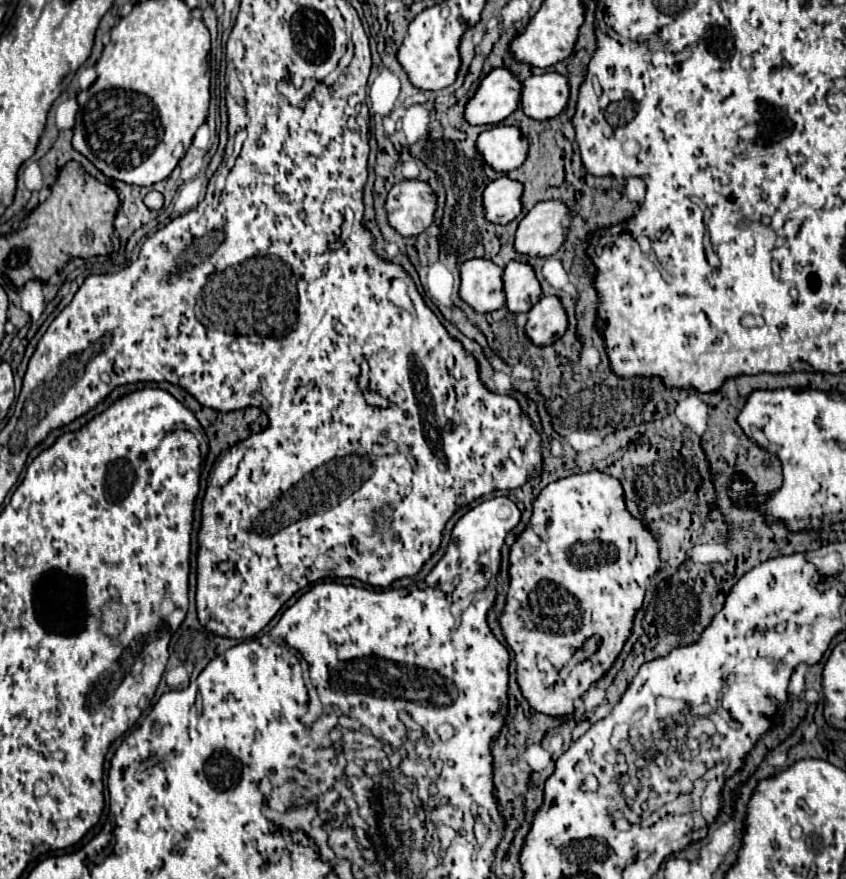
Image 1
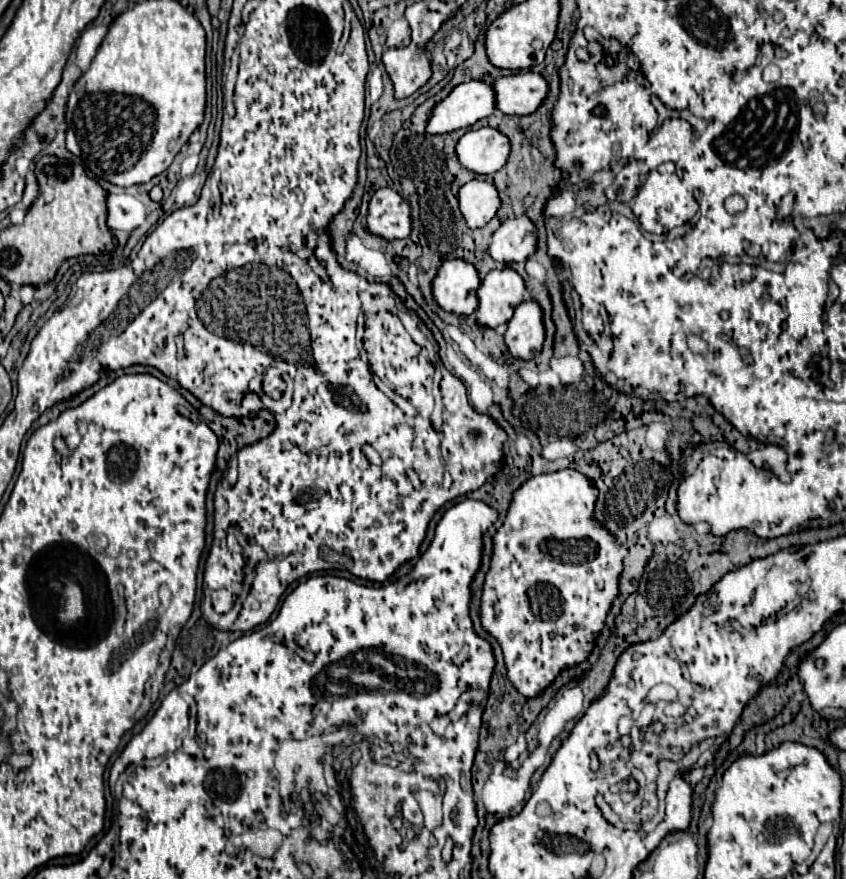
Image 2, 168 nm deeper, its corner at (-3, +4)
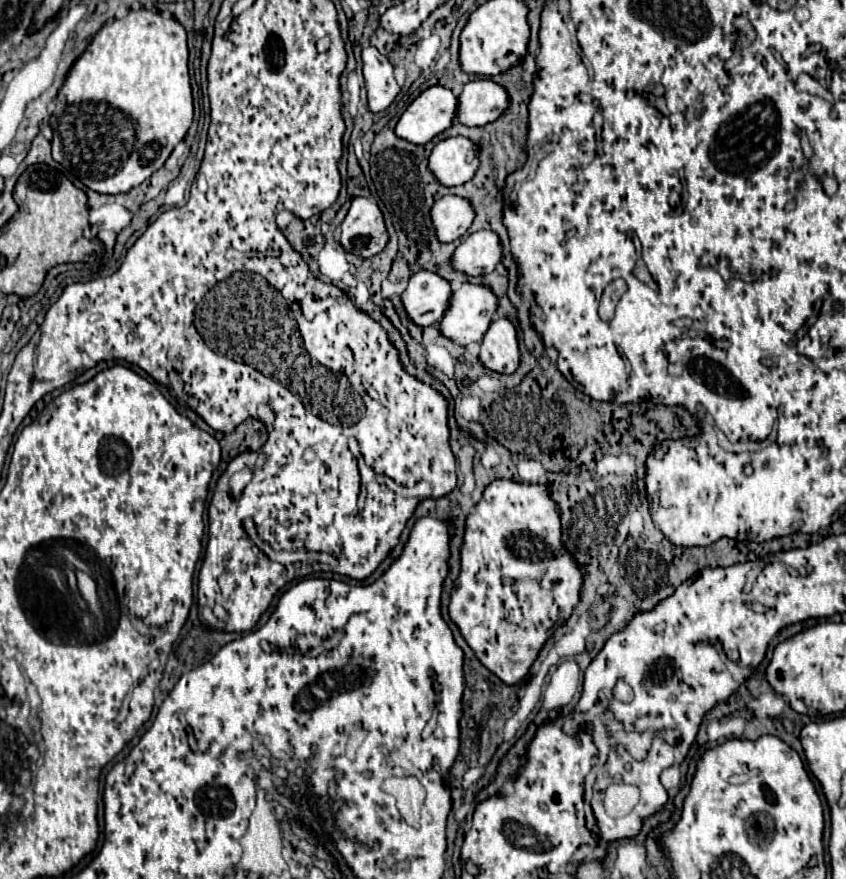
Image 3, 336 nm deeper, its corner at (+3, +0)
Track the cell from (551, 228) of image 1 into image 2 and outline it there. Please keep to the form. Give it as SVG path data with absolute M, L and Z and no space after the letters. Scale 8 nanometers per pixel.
M527 217L507 219L491 235L487 253L491 259L501 263L523 263L529 255L535 253L537 237L535 227Z

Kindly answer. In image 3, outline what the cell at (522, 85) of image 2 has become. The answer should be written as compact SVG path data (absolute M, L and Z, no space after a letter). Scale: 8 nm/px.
M477 79L463 87L459 95L459 117L463 125L487 125L497 121L511 105L509 91L491 81L491 79Z

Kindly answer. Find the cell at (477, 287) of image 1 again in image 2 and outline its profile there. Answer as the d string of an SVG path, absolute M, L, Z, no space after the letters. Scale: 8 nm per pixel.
M461 259L443 261L431 281L435 303L455 315L471 315L477 309L479 273L471 263Z

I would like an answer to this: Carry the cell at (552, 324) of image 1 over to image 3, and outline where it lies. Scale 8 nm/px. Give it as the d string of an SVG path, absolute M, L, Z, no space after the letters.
M507 317L491 323L491 329L483 337L479 359L491 371L515 373L519 367L519 341L517 329Z

